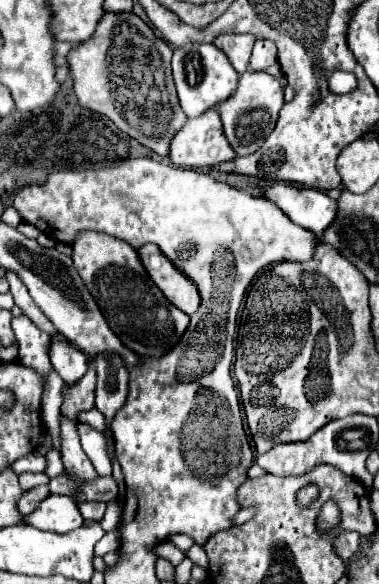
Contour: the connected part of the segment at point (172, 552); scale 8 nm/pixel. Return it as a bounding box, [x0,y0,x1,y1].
[157,542,185,564]

